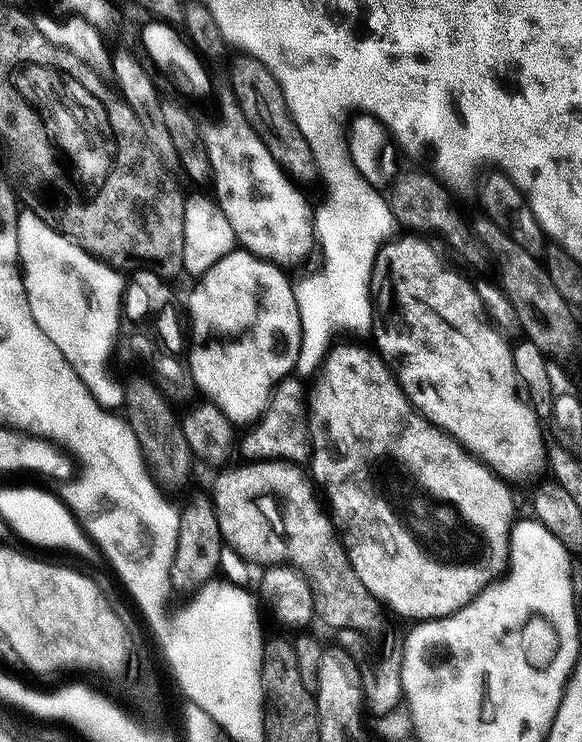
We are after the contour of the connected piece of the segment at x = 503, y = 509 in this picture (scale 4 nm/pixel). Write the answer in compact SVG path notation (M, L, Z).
M354 342L358 344L341 344L337 343L335 347L327 353L324 357L322 367L319 369L318 375L315 377L316 385L310 388L310 399L306 404L306 415L308 417L308 434L310 437L310 445L312 444L312 468L310 467L310 476L313 481L321 489L322 487L328 491L327 503L330 505L330 515L333 524L336 525L339 534L340 541L344 543L344 549L348 552L348 557L350 558L350 566L354 566L354 574L358 574L358 578L362 578L362 586L366 586L366 590L370 590L370 594L374 594L374 598L380 601L381 605L385 609L393 608L400 616L405 616L408 622L419 622L422 620L437 620L443 616L449 616L454 614L458 610L462 610L466 605L471 602L471 600L476 599L476 595L483 591L484 588L488 587L489 584L495 584L497 580L503 577L509 562L509 540L512 537L512 525L516 523L518 519L518 513L516 513L516 500L512 497L512 492L507 483L501 480L491 468L482 460L477 460L471 452L468 451L464 445L457 442L453 436L449 436L448 433L442 431L441 428L436 427L435 424L431 424L424 415L414 407L413 404L408 401L408 396L400 388L400 381L396 379L393 369L389 367L383 356L380 355L379 351L373 350L371 347L363 348L363 343Z

